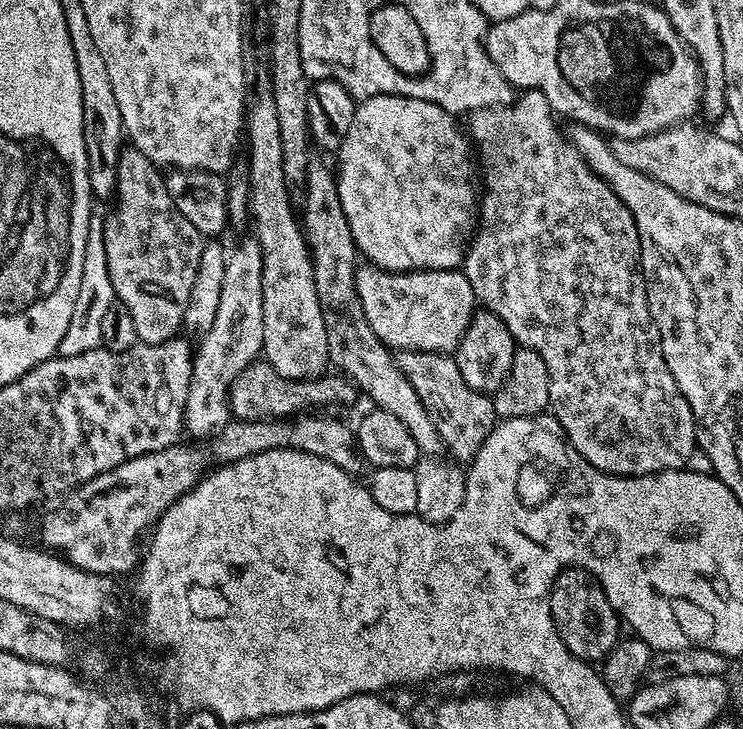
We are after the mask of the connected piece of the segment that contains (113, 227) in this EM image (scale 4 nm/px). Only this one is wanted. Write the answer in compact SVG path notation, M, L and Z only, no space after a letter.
M125 146L120 150L118 158L118 174L116 175L116 195L114 197L116 203L116 213L112 216L112 221L107 221L104 230L104 241L106 242L106 266L110 274L110 282L114 286L114 294L116 300L122 306L126 306L126 310L130 310L130 318L134 318L134 330L136 338L142 344L164 344L168 340L173 339L177 335L176 331L181 331L184 315L186 314L186 304L189 301L190 290L193 289L194 274L197 273L200 251L202 247L202 238L194 226L190 226L190 222L186 222L179 214L176 213L172 206L172 199L164 185L164 176L161 169L152 164L144 154L131 146Z

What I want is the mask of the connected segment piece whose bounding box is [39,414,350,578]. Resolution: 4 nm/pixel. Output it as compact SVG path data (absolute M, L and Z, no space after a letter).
M297 414L286 420L233 419L225 424L219 432L213 432L203 442L193 443L196 444L194 446L186 446L184 442L177 442L171 444L169 448L163 448L150 454L142 454L138 458L130 458L126 462L122 462L122 466L114 466L114 470L106 470L106 474L98 474L94 479L87 480L85 484L80 484L67 493L57 503L61 503L57 508L50 509L41 518L41 541L39 543L45 549L59 554L75 568L80 568L90 574L119 578L119 576L126 575L127 572L129 574L135 573L142 559L142 541L145 539L146 533L155 525L156 521L162 518L162 514L166 514L169 506L196 487L202 478L202 473L209 466L233 464L259 452L275 448L289 448L299 452L309 452L318 458L328 460L334 466L347 469L349 467L350 428L347 428L340 420L316 415L320 414Z

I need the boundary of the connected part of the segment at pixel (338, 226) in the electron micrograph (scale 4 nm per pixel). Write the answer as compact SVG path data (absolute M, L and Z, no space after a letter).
M316 158L308 162L302 211L304 243L312 253L314 290L318 290L318 306L322 306L322 323L326 326L326 346L331 367L351 380L363 395L365 392L379 411L394 414L394 418L406 426L418 444L421 457L439 457L445 451L444 443L438 430L434 430L434 422L430 422L430 414L426 414L426 406L422 406L418 394L414 394L414 386L406 382L406 374L398 370L388 345L376 337L374 330L370 330L370 322L366 322L356 289L358 253L338 198L336 178Z

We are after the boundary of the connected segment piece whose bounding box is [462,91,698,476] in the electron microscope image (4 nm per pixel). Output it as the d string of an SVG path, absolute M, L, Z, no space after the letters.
M528 91L509 106L502 108L483 108L469 115L468 132L473 142L480 165L483 192L477 229L464 257L462 271L472 284L477 301L487 311L492 312L510 330L521 348L534 350L546 362L546 370L550 374L550 405L551 415L556 417L568 440L578 450L590 466L609 476L652 476L655 472L675 472L687 465L690 454L697 451L696 419L666 362L660 349L658 330L648 319L648 303L644 275L640 268L640 239L637 226L628 208L613 193L603 179L589 170L588 164L568 138L558 130L556 118L546 96L541 91Z

